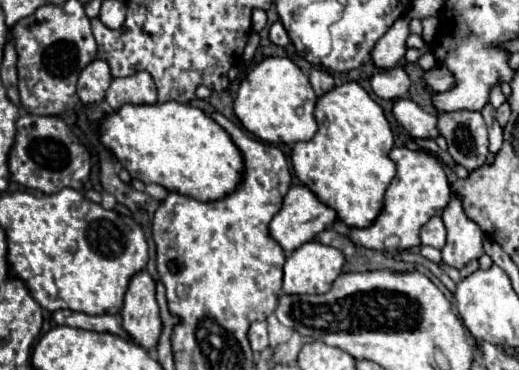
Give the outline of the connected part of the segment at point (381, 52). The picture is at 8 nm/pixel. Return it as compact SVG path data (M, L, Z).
M402 16L400 20L396 20L392 24L392 28L388 28L388 32L374 44L372 52L370 52L370 58L372 58L372 64L380 70L388 70L388 68L394 68L400 58L404 58L404 52L406 52L406 38L410 34L410 18L408 16Z

